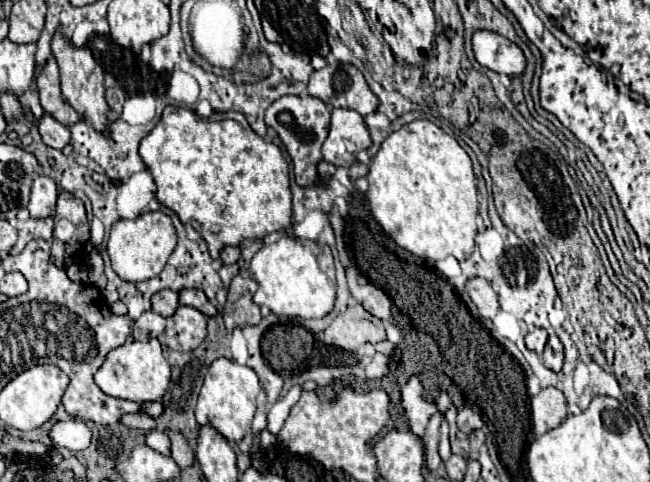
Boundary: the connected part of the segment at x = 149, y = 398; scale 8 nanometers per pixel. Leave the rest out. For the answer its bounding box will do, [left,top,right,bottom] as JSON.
[94,338,170,404]

